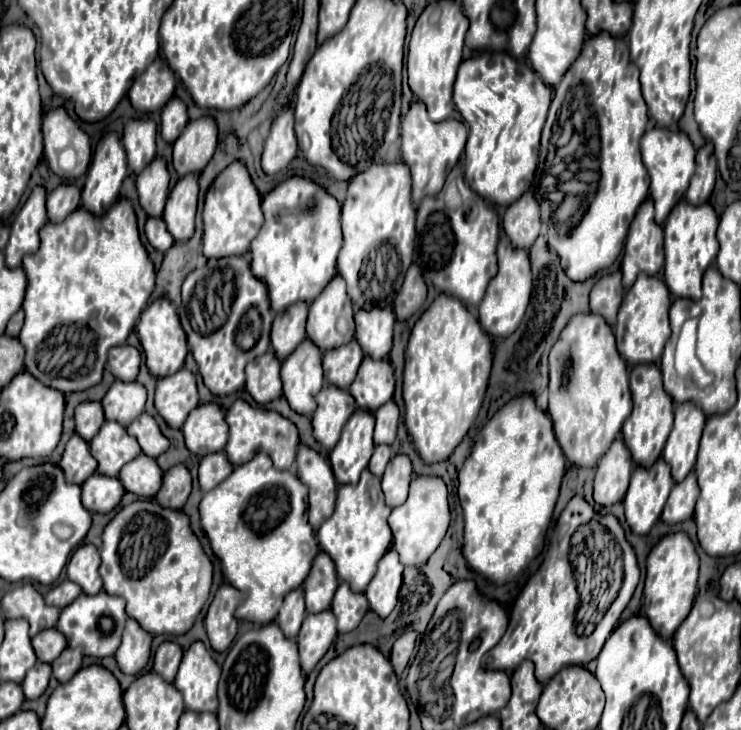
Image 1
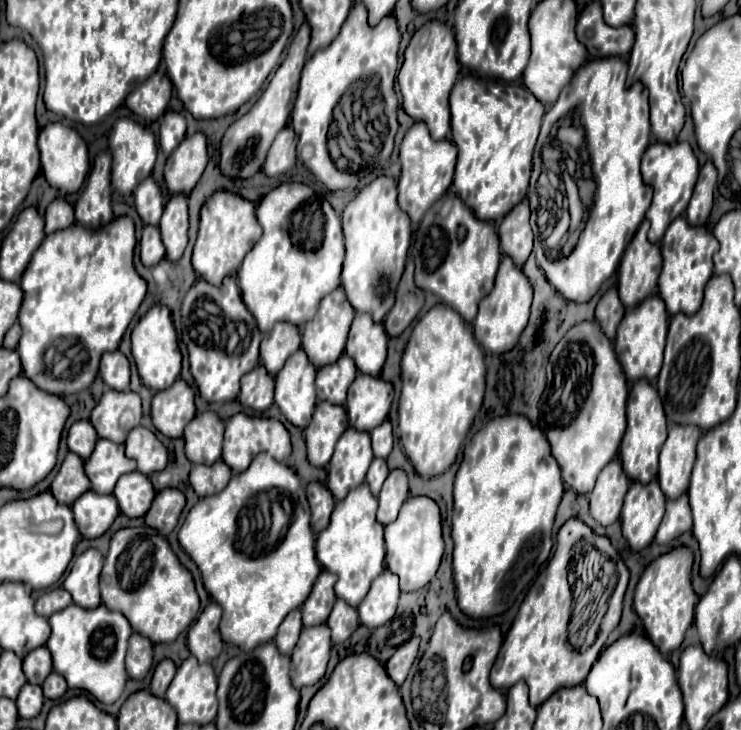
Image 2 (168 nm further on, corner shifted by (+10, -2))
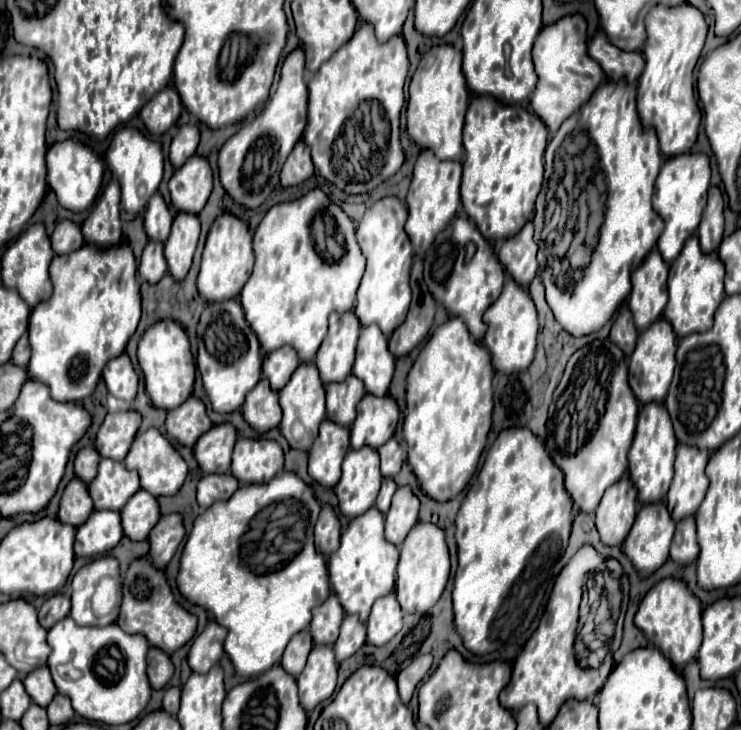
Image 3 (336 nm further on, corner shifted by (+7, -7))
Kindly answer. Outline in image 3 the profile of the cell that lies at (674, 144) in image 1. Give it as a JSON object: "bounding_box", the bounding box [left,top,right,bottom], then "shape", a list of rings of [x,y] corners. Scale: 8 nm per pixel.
{"bounding_box":[653,153,711,263],"shape":[[[685,153],[671,157],[663,163],[661,173],[657,177],[653,205],[665,223],[665,231],[657,243],[657,249],[665,263],[673,263],[679,257],[685,241],[697,233],[697,225],[701,223],[701,215],[705,211],[709,185],[711,185],[711,169],[707,155]]]}

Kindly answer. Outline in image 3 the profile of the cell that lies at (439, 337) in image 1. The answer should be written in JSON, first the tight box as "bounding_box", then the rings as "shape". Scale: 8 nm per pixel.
{"bounding_box":[403,319,493,501],"shape":[[[449,319],[435,329],[431,339],[425,343],[417,361],[413,363],[406,379],[405,425],[403,435],[407,444],[407,459],[417,475],[421,489],[435,501],[449,501],[457,497],[473,473],[477,471],[479,457],[485,449],[487,435],[491,431],[491,413],[493,413],[493,365],[485,347],[477,341],[471,341],[467,325],[461,319]]]}

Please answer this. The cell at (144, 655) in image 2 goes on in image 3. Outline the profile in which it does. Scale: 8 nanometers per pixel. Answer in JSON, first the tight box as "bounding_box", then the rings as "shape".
{"bounding_box":[147,647,173,689],"shape":[[[151,647],[149,655],[147,655],[147,675],[149,675],[149,683],[153,689],[165,689],[165,685],[169,683],[169,679],[173,677],[173,663],[169,659],[167,653],[163,653],[161,649]]]}

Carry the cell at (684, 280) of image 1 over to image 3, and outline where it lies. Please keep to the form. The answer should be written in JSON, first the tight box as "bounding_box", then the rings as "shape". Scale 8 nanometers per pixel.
{"bounding_box":[665,235,725,337],"shape":[[[697,235],[689,237],[681,255],[669,267],[669,303],[665,307],[665,319],[673,325],[677,337],[685,337],[689,333],[703,333],[705,329],[713,327],[713,315],[721,301],[725,299],[723,291],[725,267],[715,253],[703,253],[699,247]]]}

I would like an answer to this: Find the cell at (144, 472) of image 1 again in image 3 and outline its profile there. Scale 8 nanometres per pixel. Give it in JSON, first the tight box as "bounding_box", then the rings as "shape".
{"bounding_box":[121,489,161,541],"shape":[[[143,489],[137,491],[121,509],[123,531],[131,541],[145,541],[159,519],[161,513],[157,499],[151,493],[145,493]]]}

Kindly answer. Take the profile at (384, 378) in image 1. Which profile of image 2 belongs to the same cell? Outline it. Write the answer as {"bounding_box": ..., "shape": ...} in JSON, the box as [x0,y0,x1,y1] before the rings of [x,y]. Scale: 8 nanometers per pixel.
{"bounding_box":[346,372,392,432],"shape":[[[358,372],[358,380],[350,384],[346,398],[346,412],[350,426],[370,432],[386,420],[392,404],[392,384],[380,376],[366,376]]]}

